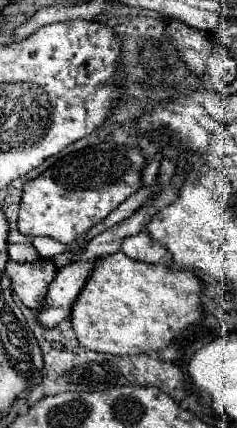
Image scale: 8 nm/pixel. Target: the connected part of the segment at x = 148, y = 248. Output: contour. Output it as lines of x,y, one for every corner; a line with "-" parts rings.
138,233
132,237
126,237
122,243
122,253
128,255
130,259
136,261
144,261
144,263
160,263
162,257
166,255
166,249
160,247
158,241
154,241
150,235
146,233

